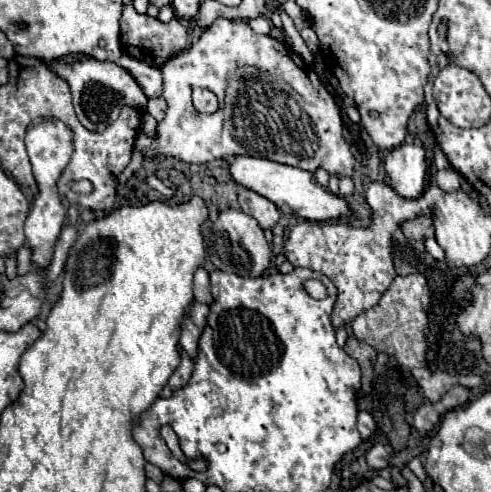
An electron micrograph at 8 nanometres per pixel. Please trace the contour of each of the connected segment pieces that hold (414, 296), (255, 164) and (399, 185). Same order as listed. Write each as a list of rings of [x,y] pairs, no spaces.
[[[422,274],[396,276],[392,286],[384,292],[384,296],[380,298],[380,302],[374,308],[370,308],[370,310],[366,310],[354,318],[352,332],[358,340],[368,342],[372,348],[396,356],[400,366],[410,368],[412,376],[418,380],[420,388],[424,390],[424,396],[430,402],[436,402],[448,392],[450,386],[454,386],[458,382],[464,384],[464,378],[458,378],[458,376],[454,378],[454,376],[448,376],[444,372],[432,374],[426,368],[426,362],[424,362],[426,330],[424,328],[428,328],[428,316],[426,316],[428,300],[430,300],[430,290],[428,290],[426,278]]]
[[[234,156],[234,160],[230,160],[228,166],[230,166],[228,168],[230,176],[234,178],[236,184],[240,184],[248,190],[254,190],[260,196],[268,198],[286,214],[296,214],[300,218],[316,220],[316,222],[318,220],[332,220],[332,218],[350,214],[348,204],[340,196],[334,196],[328,190],[324,190],[314,180],[314,176],[306,170],[284,166],[284,164],[278,164],[272,160],[264,160],[264,158],[252,158],[252,156]]]
[[[400,144],[386,154],[386,172],[392,188],[404,198],[418,198],[426,184],[426,158],[422,146]]]

